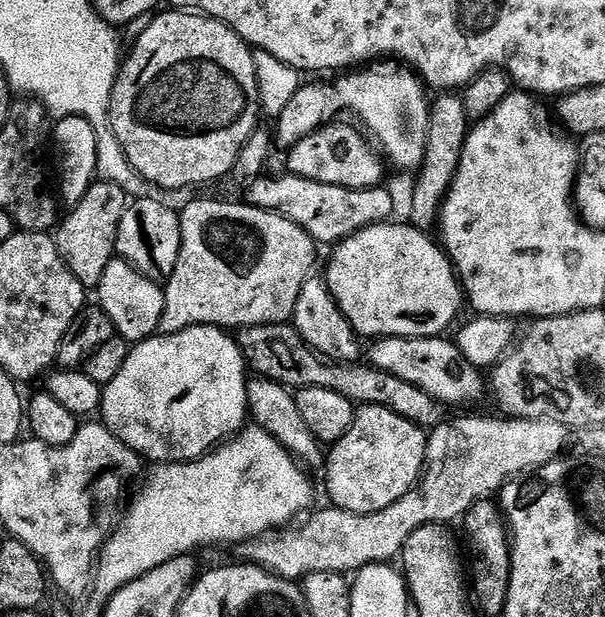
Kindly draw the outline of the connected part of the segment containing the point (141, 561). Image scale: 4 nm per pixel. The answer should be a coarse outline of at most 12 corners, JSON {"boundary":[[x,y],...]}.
{"boundary":[[246,426],[159,463],[101,549],[92,590],[313,503],[302,464]]}

